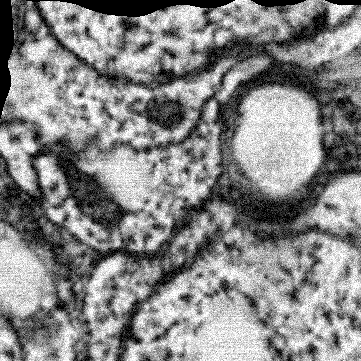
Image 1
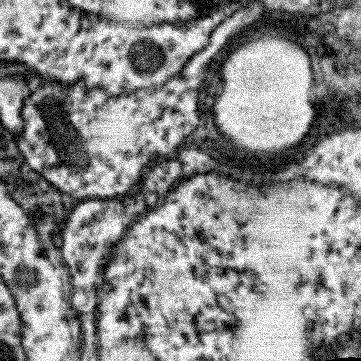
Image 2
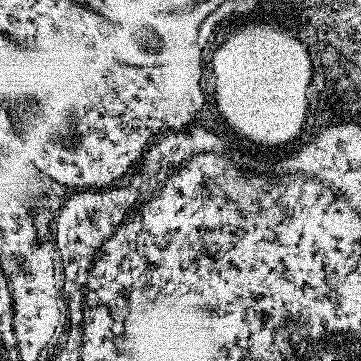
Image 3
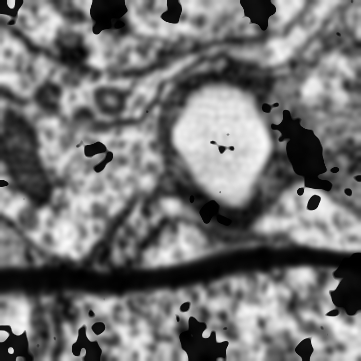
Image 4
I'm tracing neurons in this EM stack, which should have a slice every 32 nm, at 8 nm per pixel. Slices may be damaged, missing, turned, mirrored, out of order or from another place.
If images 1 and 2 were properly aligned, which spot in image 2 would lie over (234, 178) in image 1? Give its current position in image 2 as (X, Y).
(211, 134)

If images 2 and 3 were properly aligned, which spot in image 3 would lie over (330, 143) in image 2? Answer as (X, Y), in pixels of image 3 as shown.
(325, 141)

